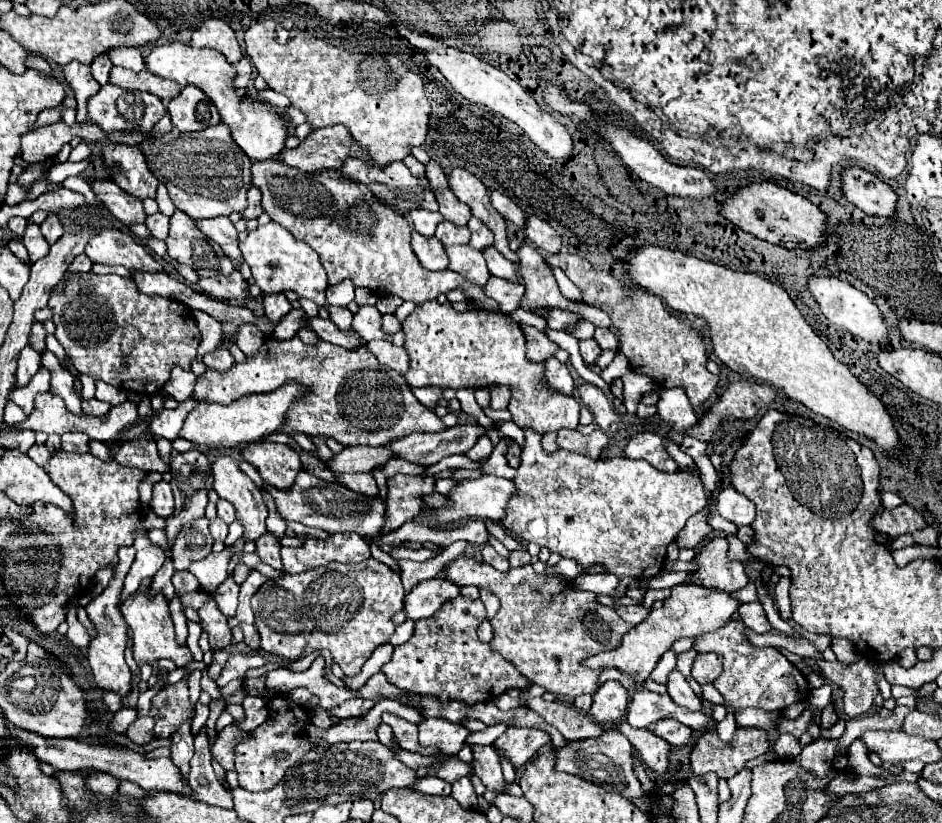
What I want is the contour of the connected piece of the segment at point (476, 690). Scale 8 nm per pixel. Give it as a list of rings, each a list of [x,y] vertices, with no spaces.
[[[460,595],[454,601],[448,601],[438,615],[416,621],[414,635],[394,649],[394,655],[382,667],[382,673],[386,673],[386,677],[390,677],[400,689],[436,695],[444,701],[462,699],[468,705],[494,701],[512,687],[526,689],[530,681],[504,657],[490,653],[490,647],[478,641],[476,629],[484,617],[486,609],[480,599],[472,601]]]

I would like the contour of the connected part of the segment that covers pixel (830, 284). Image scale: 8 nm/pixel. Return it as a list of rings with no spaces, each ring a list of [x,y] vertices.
[[[812,277],[808,281],[808,287],[810,287],[810,293],[814,295],[814,299],[818,301],[822,313],[836,325],[844,327],[846,331],[850,331],[852,335],[868,341],[868,343],[884,343],[888,339],[888,325],[880,313],[880,309],[876,307],[876,303],[866,297],[860,289],[852,287],[850,283],[838,279],[838,277]]]

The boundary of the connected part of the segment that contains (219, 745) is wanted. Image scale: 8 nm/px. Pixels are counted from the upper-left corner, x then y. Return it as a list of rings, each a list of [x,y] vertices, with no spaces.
[[[228,725],[224,727],[218,735],[216,735],[216,743],[210,747],[212,757],[226,769],[234,769],[234,745],[238,743],[238,737],[246,735],[244,731],[240,731],[236,725]]]

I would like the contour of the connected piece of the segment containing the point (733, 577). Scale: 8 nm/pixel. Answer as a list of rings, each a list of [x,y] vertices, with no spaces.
[[[724,537],[710,539],[694,557],[696,571],[690,573],[690,583],[720,589],[742,589],[748,583],[746,569],[740,561],[728,559],[728,541]]]

